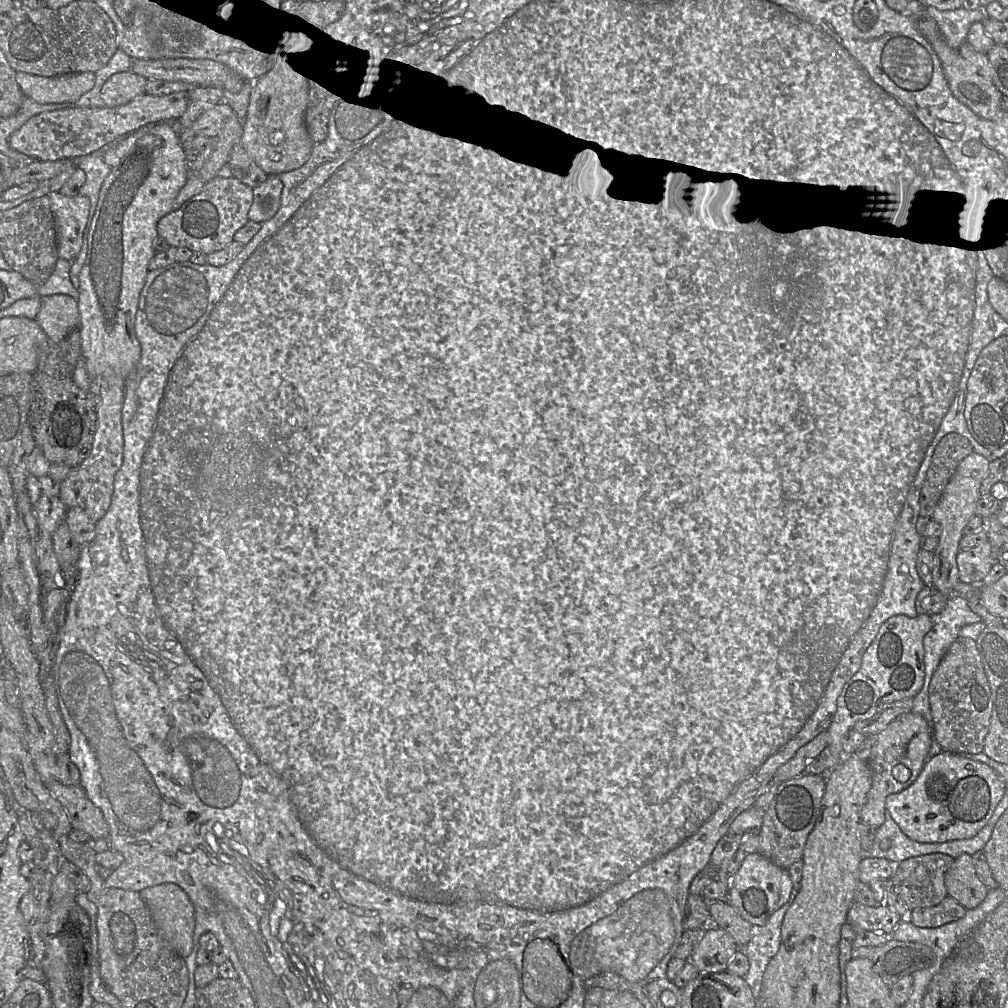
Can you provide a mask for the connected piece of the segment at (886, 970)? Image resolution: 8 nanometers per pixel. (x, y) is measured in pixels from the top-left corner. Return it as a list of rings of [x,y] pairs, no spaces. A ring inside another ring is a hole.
[[[894,939],[874,947],[853,948],[851,956],[869,959],[873,971],[890,988],[902,977],[928,968],[935,961],[935,953],[930,946]]]

